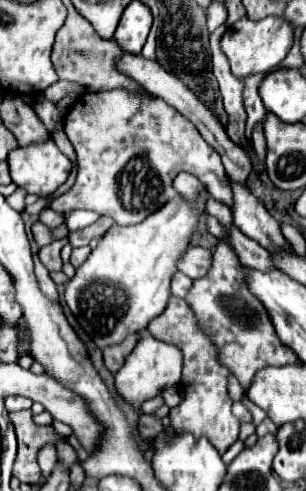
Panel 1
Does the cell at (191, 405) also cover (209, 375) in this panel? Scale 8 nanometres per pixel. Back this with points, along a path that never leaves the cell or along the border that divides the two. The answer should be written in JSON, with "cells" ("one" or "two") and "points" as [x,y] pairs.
{"cells":"one","points":[[193,386]]}

